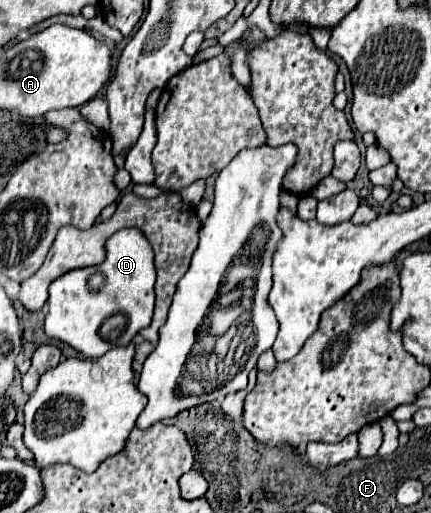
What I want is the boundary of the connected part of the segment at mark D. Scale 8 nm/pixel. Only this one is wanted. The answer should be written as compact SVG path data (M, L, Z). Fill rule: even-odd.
M121 229L113 237L117 239L107 241L107 255L101 265L65 273L49 287L47 337L71 345L87 359L97 359L113 347L127 345L139 329L151 323L153 315L156 268L149 241L139 229Z

